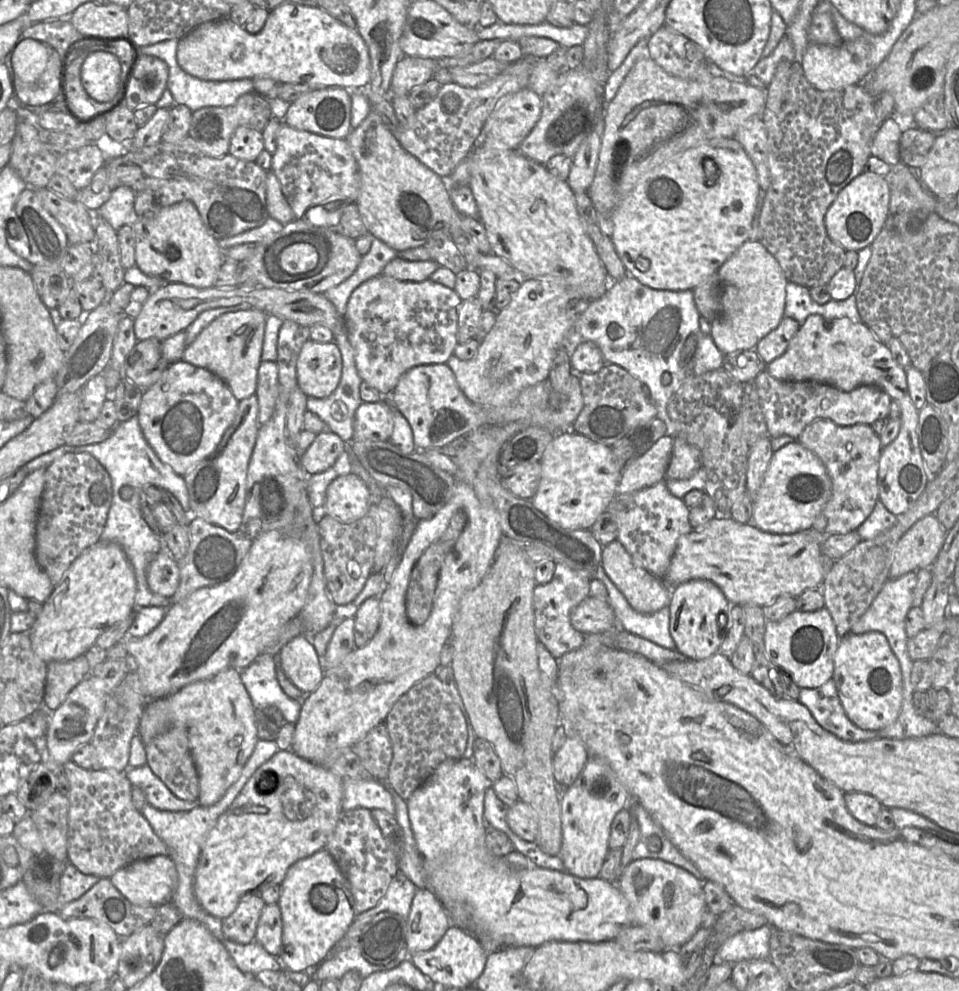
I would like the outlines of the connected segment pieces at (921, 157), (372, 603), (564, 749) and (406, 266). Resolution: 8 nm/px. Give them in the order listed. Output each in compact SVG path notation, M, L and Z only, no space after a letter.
M909 128L900 138L900 160L910 168L920 169L926 162L936 135L919 128Z
M379 597L366 599L356 610L354 619L354 645L364 647L375 635L380 625Z
M567 737L553 754L553 775L557 783L569 787L588 761L588 750L577 737Z
M396 256L384 267L382 275L399 281L421 282L430 278L439 265L433 260L408 261Z

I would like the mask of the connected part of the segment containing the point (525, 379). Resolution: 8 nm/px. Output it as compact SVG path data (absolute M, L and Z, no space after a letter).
M527 279L510 303L497 311L495 324L480 341L476 355L466 361L452 355L446 364L471 402L483 407L507 406L522 390L548 378L558 348L564 347L568 333L590 302L565 285Z

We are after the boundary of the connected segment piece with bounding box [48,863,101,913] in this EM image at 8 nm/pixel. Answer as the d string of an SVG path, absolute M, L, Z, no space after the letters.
M70 863L66 864L64 872L60 877L58 898L53 906L53 910L48 911L58 913L63 906L84 895L100 879L94 875L81 873Z

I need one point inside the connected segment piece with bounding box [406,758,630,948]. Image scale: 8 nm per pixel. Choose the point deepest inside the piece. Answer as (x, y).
(514, 907)

